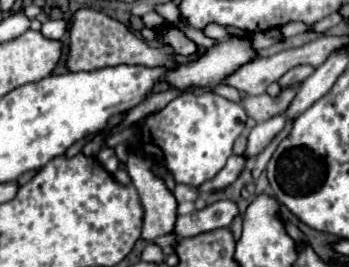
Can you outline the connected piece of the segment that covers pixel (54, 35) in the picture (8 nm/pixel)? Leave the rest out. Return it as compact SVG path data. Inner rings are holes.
M50 19L50 21L44 21L42 23L42 35L48 37L48 39L54 39L54 41L60 41L62 35L66 33L66 23L60 21L60 19Z

